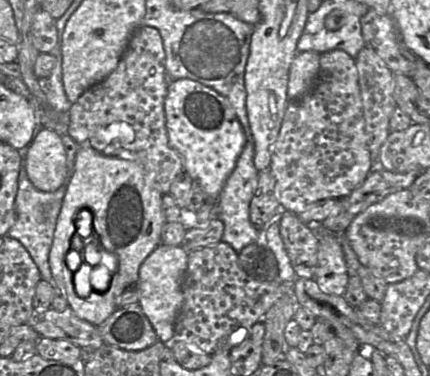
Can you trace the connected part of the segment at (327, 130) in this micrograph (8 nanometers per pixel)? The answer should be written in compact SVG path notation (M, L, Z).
M344 50L323 52L313 89L299 99L289 100L272 150L270 168L281 210L299 214L319 200L344 198L363 184L372 166L355 59Z

